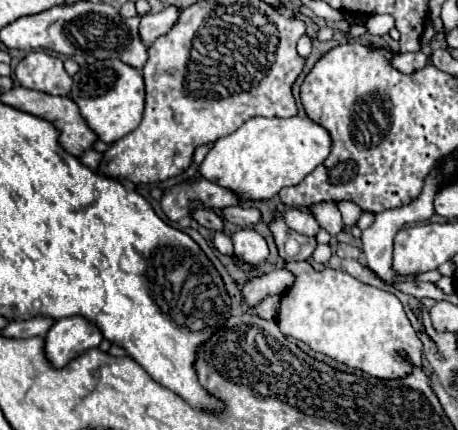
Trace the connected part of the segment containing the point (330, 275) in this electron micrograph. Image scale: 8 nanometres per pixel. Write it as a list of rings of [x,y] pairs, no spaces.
[[[288,262],[286,268],[294,272],[296,282],[282,294],[282,306],[276,318],[282,334],[302,340],[312,350],[324,352],[374,378],[390,380],[410,372],[410,366],[394,356],[396,350],[404,350],[412,364],[420,366],[422,342],[392,292],[364,284],[344,270],[326,268],[316,272],[310,262]]]

